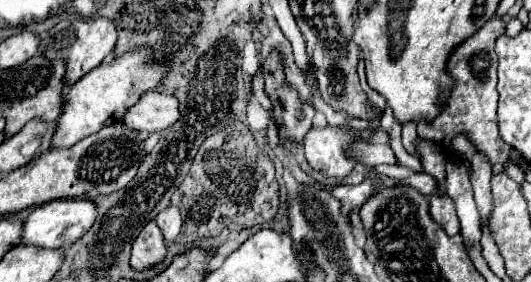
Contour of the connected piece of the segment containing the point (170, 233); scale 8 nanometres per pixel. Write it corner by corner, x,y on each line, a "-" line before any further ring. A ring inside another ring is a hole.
168,205
164,211
160,211
156,215
156,225
162,229
164,237
166,237
166,243
170,243
172,239
176,239
178,231
180,231
180,225
182,225
182,219
180,219
180,209
176,205

